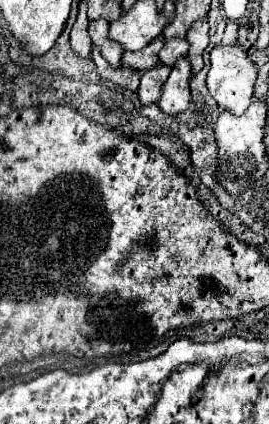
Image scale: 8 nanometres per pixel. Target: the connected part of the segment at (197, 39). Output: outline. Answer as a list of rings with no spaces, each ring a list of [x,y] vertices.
[[[199,19],[199,21],[195,21],[195,23],[189,27],[189,31],[187,31],[187,41],[191,43],[187,57],[189,57],[191,65],[193,65],[193,73],[197,73],[197,71],[203,69],[203,55],[201,55],[201,53],[203,53],[205,47],[209,45],[207,29],[209,29],[209,27],[207,27],[207,21],[205,21],[205,19]]]

